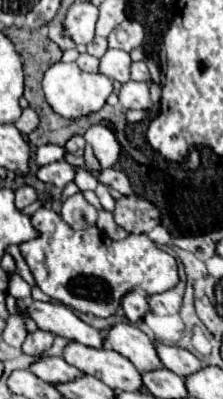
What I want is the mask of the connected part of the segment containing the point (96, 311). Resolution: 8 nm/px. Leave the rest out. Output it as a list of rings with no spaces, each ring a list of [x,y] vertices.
[[[46,206],[32,214],[32,224],[42,236],[20,244],[20,252],[38,288],[78,312],[110,318],[122,312],[120,300],[136,286],[142,286],[142,290],[152,296],[168,292],[180,282],[176,260],[158,248],[146,234],[128,234],[124,240],[116,242],[106,238],[98,228],[76,232]]]

